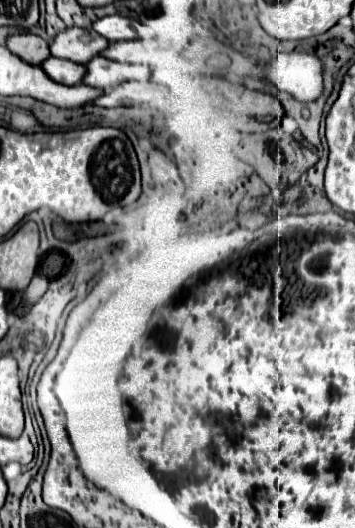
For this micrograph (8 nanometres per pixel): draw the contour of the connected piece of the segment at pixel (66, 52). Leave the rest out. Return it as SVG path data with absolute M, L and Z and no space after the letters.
M64 28L54 36L48 48L50 54L56 58L72 60L76 64L86 64L86 60L90 60L90 56L98 56L98 52L106 48L106 44L108 40L102 40L102 36L98 36L92 30Z

